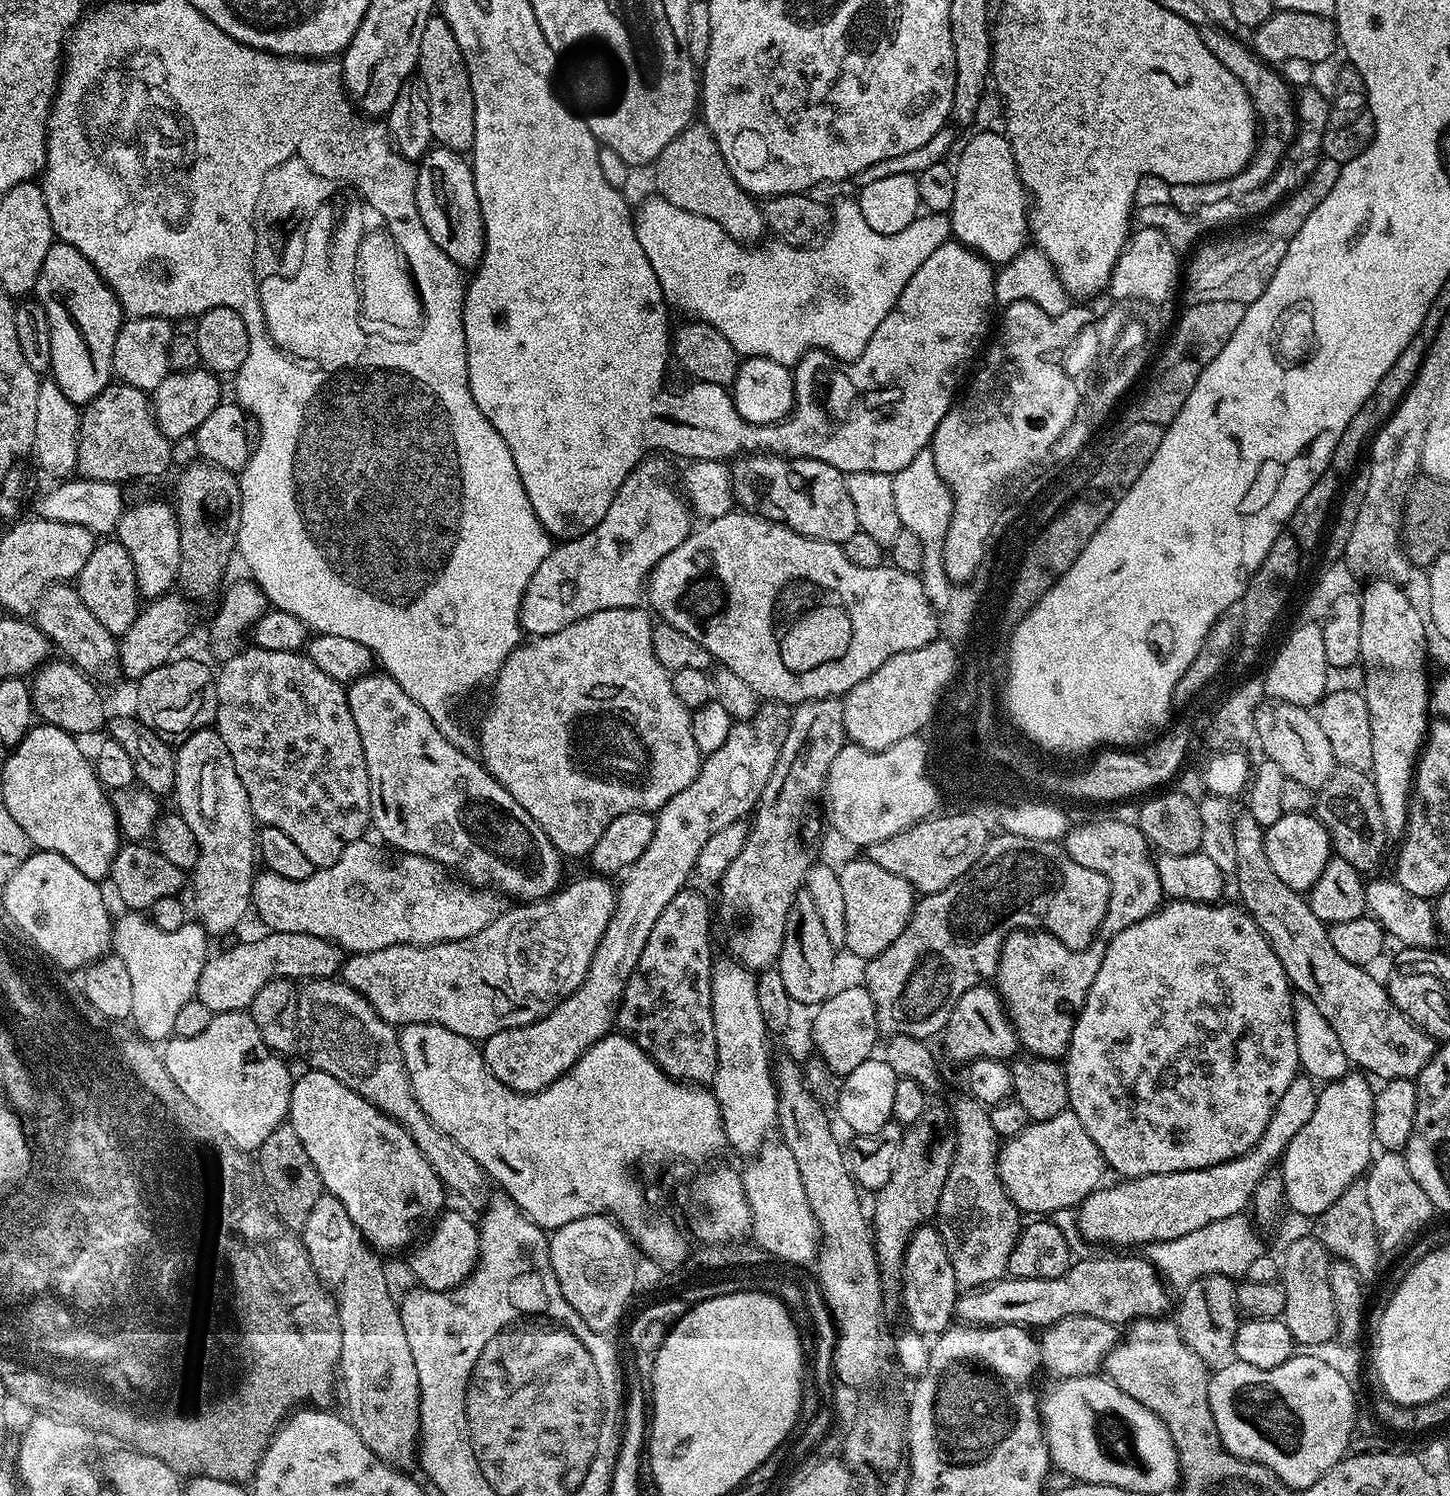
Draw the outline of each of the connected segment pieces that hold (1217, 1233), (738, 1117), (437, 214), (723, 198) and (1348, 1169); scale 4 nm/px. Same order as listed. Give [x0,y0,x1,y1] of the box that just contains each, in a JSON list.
[[1146,1215,1262,1290],[710,958,778,1154],[414,146,484,270],[655,124,766,246],[1278,1070,1374,1218]]

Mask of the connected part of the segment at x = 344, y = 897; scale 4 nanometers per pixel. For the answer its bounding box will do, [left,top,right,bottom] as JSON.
[252,838,505,954]

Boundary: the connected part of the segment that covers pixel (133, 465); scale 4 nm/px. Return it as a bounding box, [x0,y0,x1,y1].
[75,382,173,484]

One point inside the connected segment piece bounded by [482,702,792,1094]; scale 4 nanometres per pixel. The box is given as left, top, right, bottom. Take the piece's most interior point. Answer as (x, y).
(730, 780)

